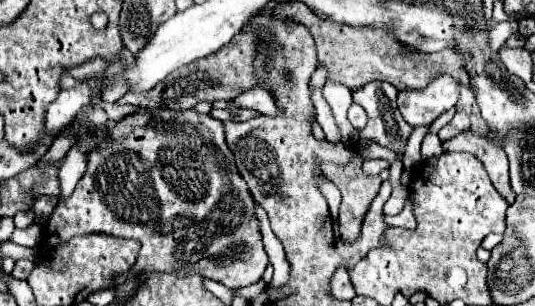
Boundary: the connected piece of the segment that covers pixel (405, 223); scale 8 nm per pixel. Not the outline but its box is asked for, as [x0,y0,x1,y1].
[384,200,417,230]

